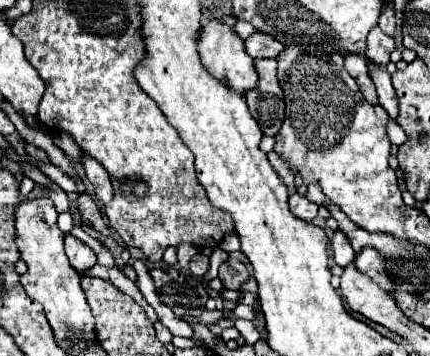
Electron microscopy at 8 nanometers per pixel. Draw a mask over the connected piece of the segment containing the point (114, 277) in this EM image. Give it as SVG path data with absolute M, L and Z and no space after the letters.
M96 264L92 269L86 271L84 275L109 280L120 291L130 295L145 310L152 324L159 321L154 309L146 302L136 284L129 280L117 266L106 267Z

